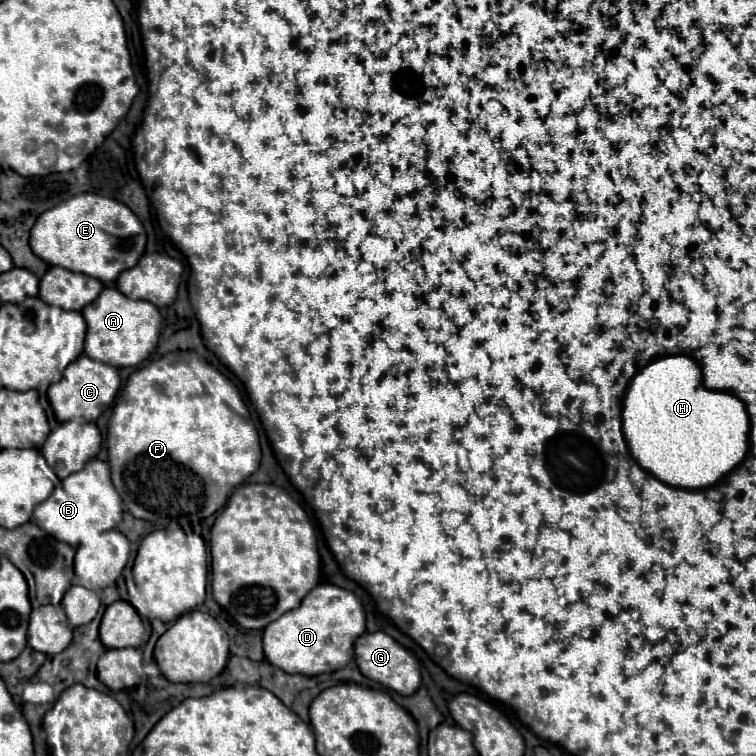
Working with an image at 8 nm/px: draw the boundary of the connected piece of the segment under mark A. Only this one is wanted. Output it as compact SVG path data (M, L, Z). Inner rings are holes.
M105 287L103 293L81 313L87 323L85 355L95 361L113 367L135 367L157 347L163 319L157 307L149 301L131 301L129 297L123 297L119 289Z

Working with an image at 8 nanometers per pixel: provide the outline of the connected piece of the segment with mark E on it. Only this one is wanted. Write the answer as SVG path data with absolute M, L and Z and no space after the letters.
M95 193L75 195L47 213L39 215L31 229L31 249L49 265L59 265L75 273L99 277L99 281L115 281L123 269L131 269L145 251L147 235L127 205Z

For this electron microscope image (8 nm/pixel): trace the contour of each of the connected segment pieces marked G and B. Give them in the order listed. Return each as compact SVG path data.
M383 631L377 633L363 633L359 641L355 641L355 661L361 669L361 673L383 687L397 691L401 695L413 695L421 685L421 673L419 673L419 661L403 649L393 637L389 637Z
M91 459L79 473L63 479L51 497L39 503L33 511L33 521L43 531L51 533L55 539L69 543L71 547L81 545L87 537L99 535L107 529L115 529L121 523L123 507L121 497L115 493L109 477L109 465L101 459Z

